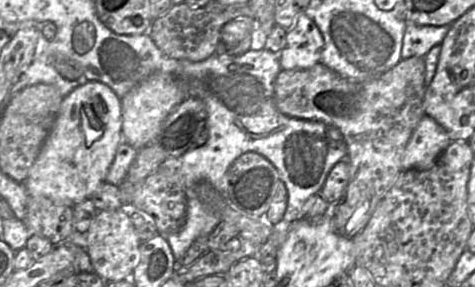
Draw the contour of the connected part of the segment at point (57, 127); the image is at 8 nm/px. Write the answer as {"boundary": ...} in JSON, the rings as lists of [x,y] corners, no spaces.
{"boundary":[[[84,81],[65,96],[43,146],[29,170],[24,186],[28,195],[45,196],[56,205],[74,207],[106,182],[118,145],[122,142],[121,98],[106,84]]]}

